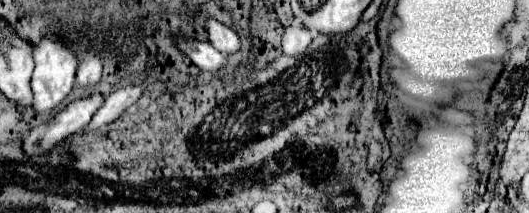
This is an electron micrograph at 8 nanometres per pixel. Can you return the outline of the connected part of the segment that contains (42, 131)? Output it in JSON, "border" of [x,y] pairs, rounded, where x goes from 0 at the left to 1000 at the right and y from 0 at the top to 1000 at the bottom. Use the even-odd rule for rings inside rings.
{"border":[[[176,437],[168,455],[134,474],[115,521],[108,521],[96,568],[62,596],[59,634],[47,653],[47,718],[51,728],[89,718],[119,653],[134,643],[142,615],[157,615],[161,587],[168,587],[176,531],[198,484],[198,455],[202,446],[195,437]]]}

